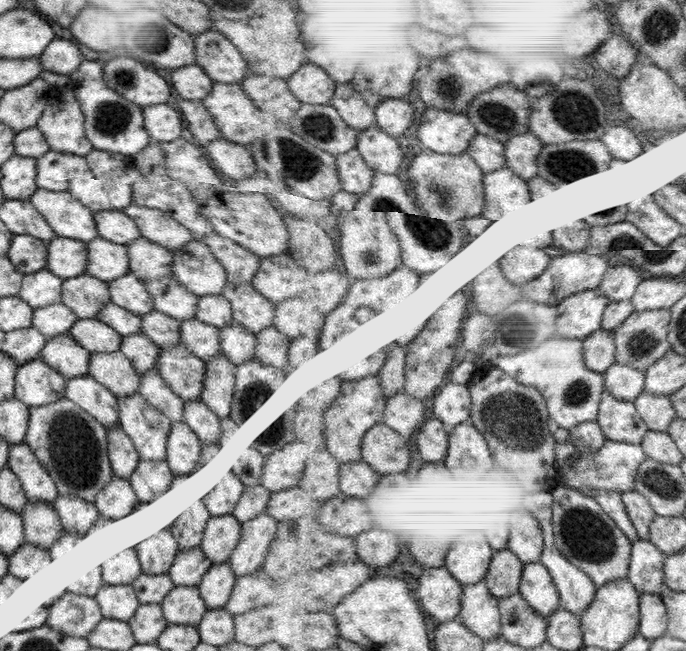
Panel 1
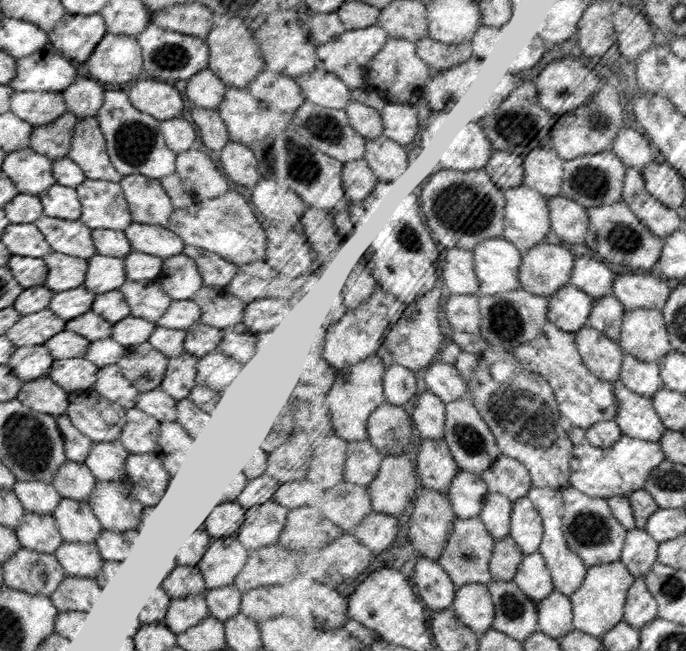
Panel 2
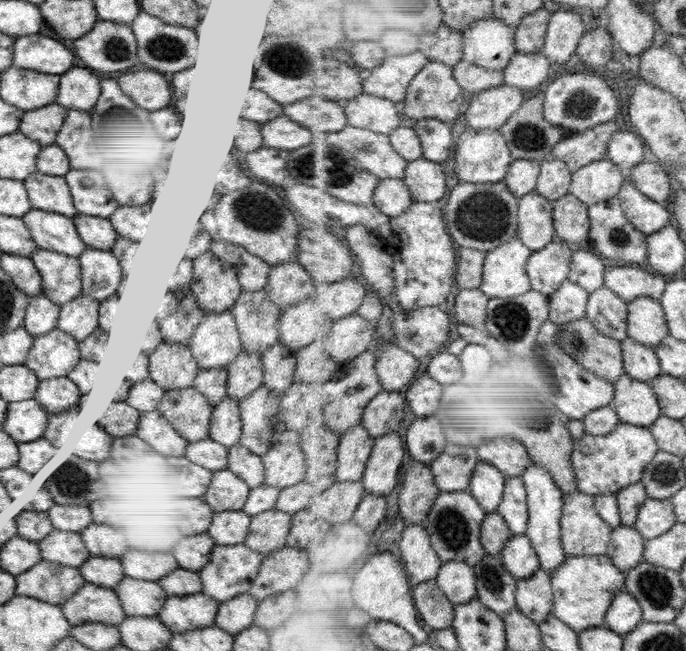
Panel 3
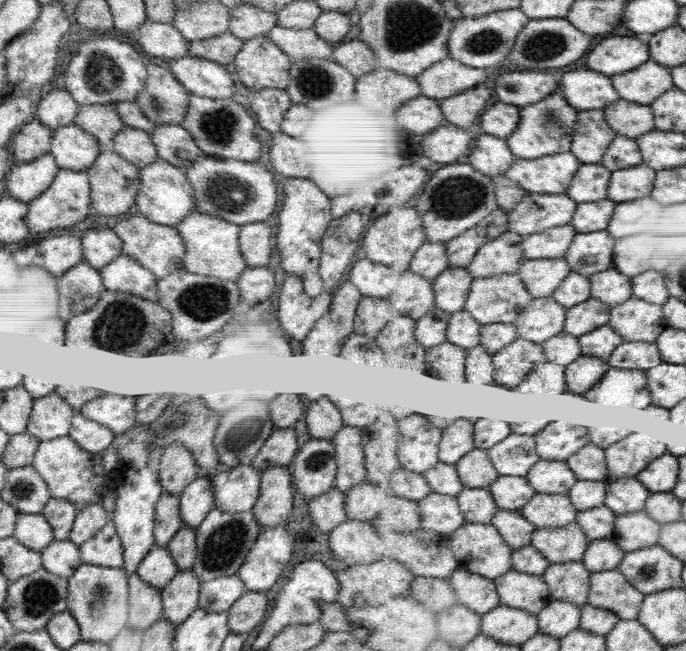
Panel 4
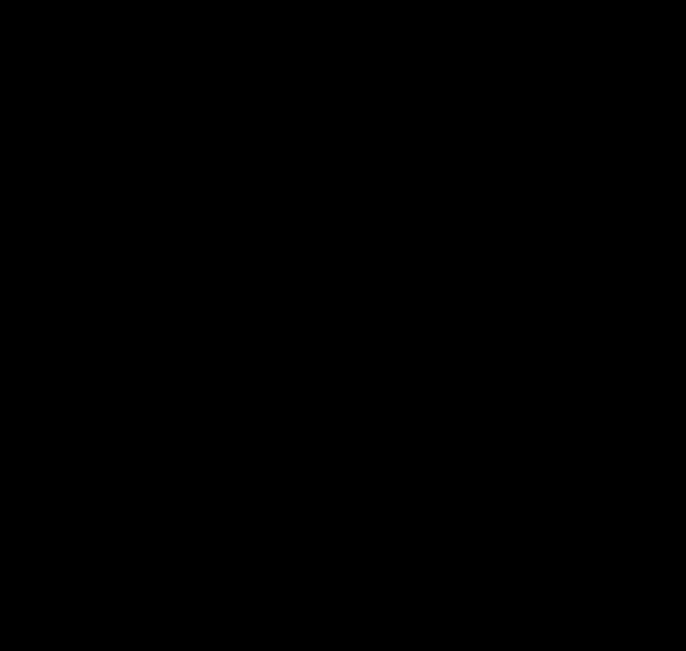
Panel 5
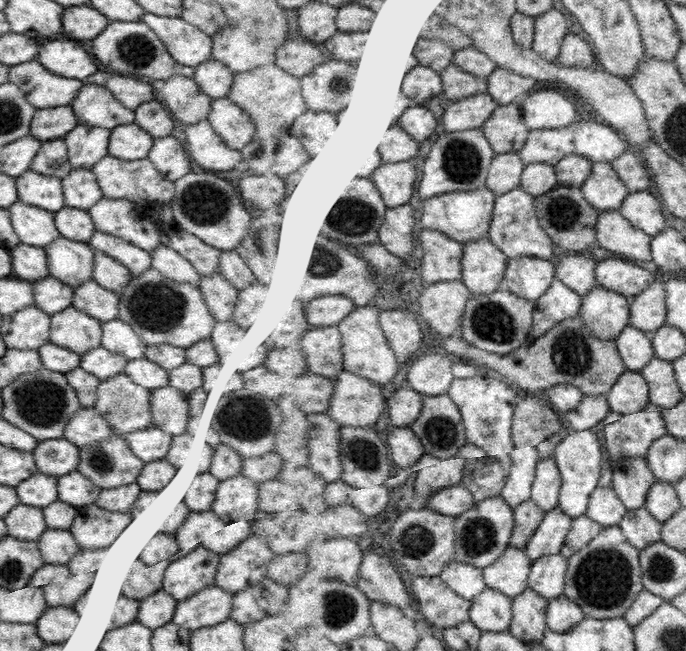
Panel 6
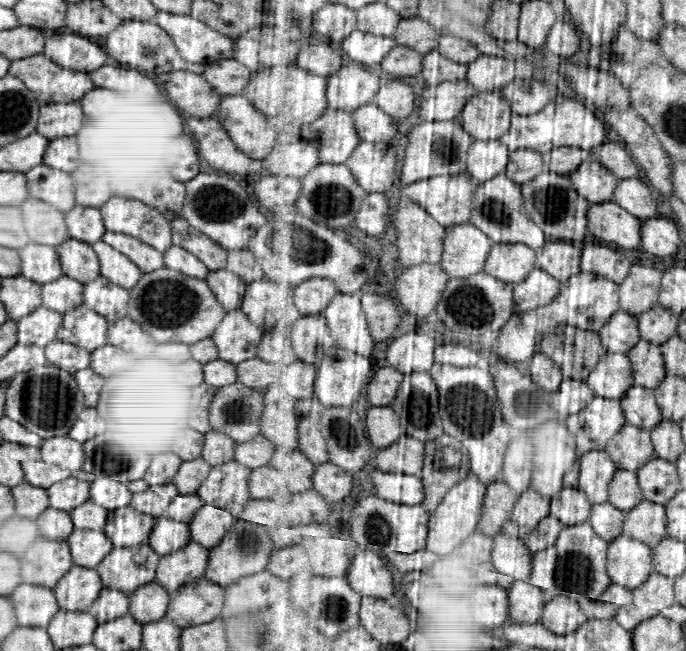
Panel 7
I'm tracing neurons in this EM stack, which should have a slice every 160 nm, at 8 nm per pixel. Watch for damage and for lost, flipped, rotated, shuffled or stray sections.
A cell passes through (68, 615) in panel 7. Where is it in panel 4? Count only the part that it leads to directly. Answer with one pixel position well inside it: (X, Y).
(628, 643)

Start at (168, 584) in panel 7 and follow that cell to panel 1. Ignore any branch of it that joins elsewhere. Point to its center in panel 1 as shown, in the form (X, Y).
(176, 642)

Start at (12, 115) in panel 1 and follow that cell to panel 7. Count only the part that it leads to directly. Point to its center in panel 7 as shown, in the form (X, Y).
(55, 121)

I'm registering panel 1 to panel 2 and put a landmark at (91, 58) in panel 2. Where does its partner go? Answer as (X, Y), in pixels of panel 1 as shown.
(71, 21)

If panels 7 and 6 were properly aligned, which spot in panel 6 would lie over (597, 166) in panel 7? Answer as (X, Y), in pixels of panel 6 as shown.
(607, 176)

